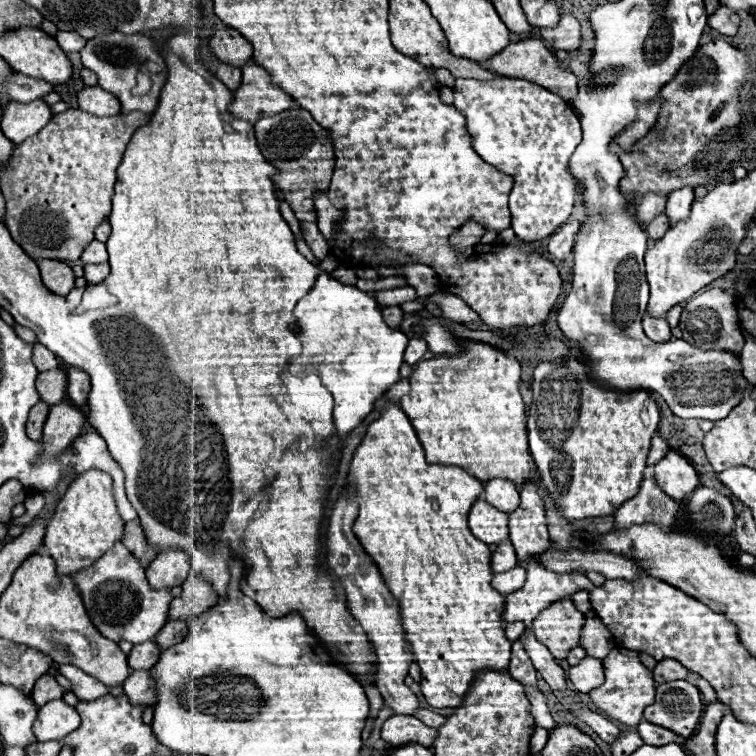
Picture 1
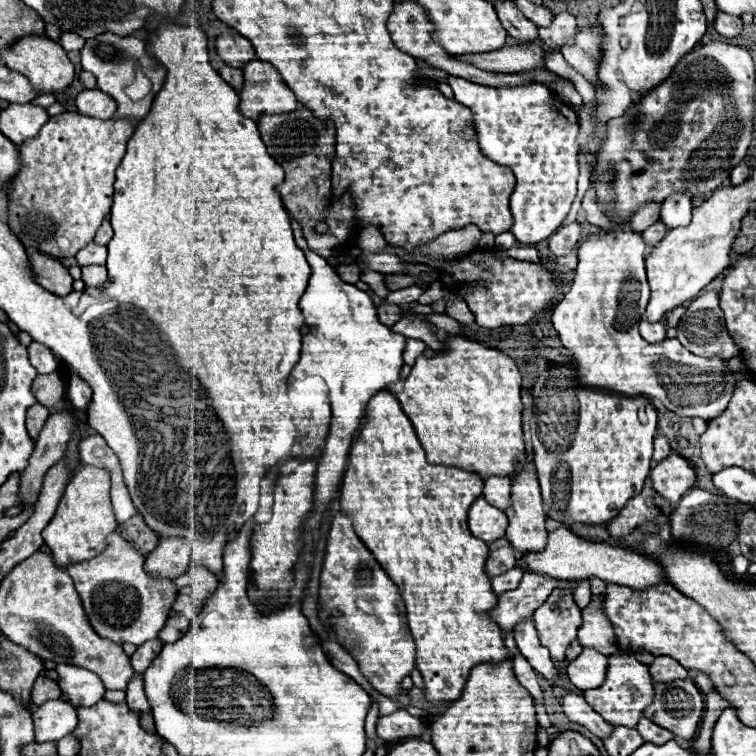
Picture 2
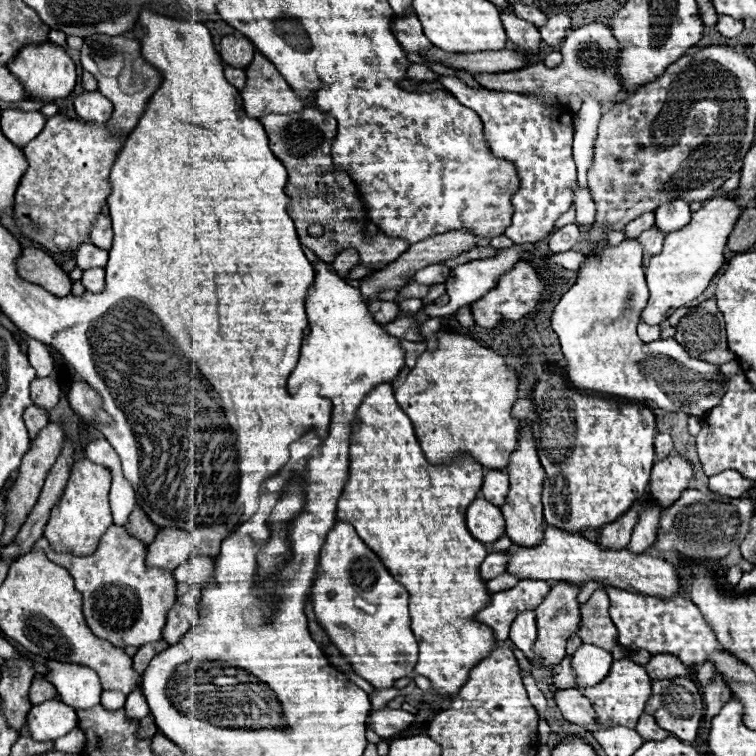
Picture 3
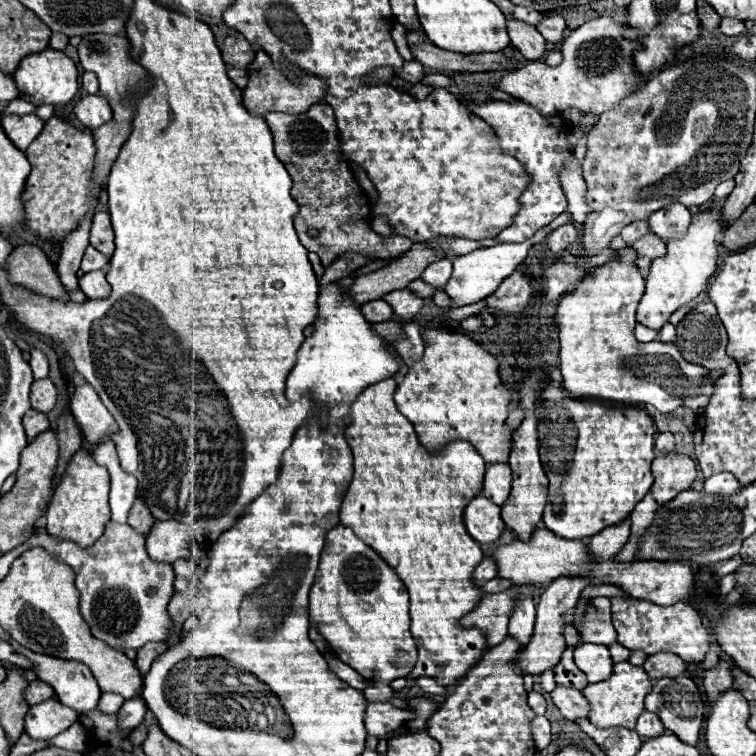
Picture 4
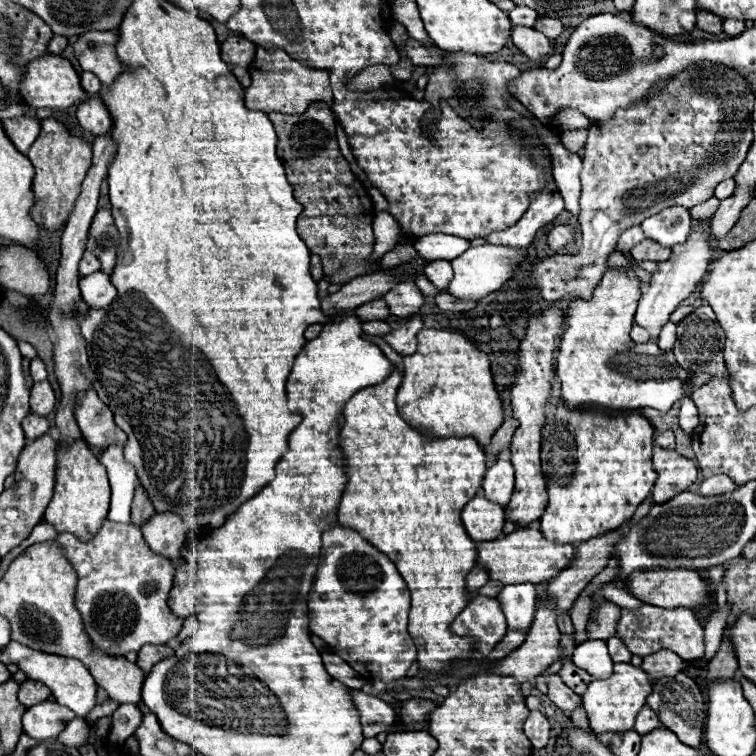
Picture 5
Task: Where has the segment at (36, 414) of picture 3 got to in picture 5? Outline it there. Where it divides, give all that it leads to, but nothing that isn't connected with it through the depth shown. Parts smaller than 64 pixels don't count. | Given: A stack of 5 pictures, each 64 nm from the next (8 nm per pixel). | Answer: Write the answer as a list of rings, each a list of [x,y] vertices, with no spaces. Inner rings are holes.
[[[32,414],[32,416],[26,416],[22,420],[22,428],[24,428],[24,434],[28,440],[36,440],[48,432],[48,422],[44,416]]]

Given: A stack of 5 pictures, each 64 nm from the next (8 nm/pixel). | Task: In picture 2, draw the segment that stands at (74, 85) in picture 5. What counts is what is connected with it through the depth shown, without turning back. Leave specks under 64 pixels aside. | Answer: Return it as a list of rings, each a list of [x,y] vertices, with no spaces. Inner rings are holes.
[[[26,36],[26,38],[18,40],[14,46],[2,50],[2,62],[10,70],[24,74],[30,80],[30,84],[34,86],[34,90],[42,92],[42,94],[62,92],[74,80],[74,64],[68,60],[66,50],[58,42],[54,42],[46,36]]]

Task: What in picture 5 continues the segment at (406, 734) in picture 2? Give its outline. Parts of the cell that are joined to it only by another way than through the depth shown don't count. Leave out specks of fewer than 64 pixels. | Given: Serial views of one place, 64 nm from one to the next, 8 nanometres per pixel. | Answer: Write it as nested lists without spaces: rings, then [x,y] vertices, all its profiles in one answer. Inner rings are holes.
[[[350,690],[352,702],[360,712],[362,734],[364,738],[374,738],[378,732],[388,730],[388,726],[396,720],[396,710],[376,696],[368,696],[362,690]]]

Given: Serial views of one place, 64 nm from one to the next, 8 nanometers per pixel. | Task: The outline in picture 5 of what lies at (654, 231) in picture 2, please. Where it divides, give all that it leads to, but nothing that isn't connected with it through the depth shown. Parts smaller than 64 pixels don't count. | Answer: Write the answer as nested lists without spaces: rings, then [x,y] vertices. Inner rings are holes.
[[[642,240],[638,246],[634,246],[630,250],[630,258],[636,262],[642,262],[642,260],[666,262],[670,256],[672,256],[672,250],[658,246],[658,242],[654,242],[654,240]]]

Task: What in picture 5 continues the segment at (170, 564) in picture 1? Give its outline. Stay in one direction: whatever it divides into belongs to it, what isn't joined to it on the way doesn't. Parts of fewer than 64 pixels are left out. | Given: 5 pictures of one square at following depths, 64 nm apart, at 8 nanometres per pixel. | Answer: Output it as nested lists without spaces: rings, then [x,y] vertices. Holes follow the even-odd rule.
[[[158,514],[150,516],[150,522],[142,526],[144,540],[148,542],[150,550],[162,554],[170,560],[180,558],[182,550],[186,548],[186,528],[178,514]]]

